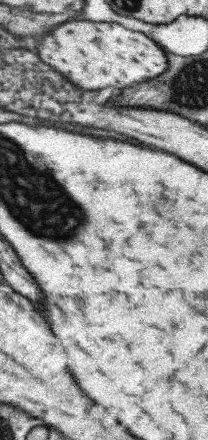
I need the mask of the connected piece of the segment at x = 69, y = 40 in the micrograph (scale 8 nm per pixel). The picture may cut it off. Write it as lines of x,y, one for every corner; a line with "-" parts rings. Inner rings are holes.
72,20
58,24
40,38
36,54
68,82
82,90
94,92
106,86
112,86
114,90
126,90
128,86
160,76
168,66
164,50
152,38
146,38
142,32
126,30
118,24
92,20

